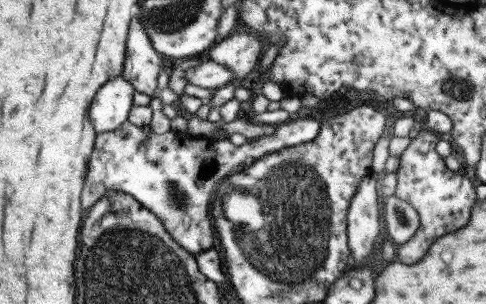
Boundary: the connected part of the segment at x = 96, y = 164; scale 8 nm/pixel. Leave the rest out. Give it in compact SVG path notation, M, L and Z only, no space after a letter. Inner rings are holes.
M317 119L287 120L277 124L275 132L270 135L263 135L240 146L235 146L229 138L204 139L193 137L188 132L178 134L173 131L157 134L150 126L135 126L127 120L118 129L96 135L80 200L83 212L87 214L107 191L119 190L121 193L129 194L144 208L155 214L163 223L165 230L175 239L175 242L187 252L194 255L199 254L199 252L207 252L207 250L214 248L218 239L214 220L211 219L211 198L214 196L219 182L233 173L243 171L246 166L255 162L256 158L309 142L318 134L319 120Z

